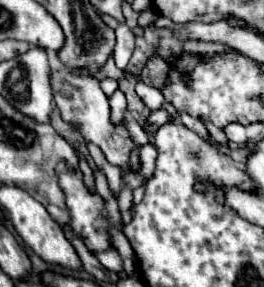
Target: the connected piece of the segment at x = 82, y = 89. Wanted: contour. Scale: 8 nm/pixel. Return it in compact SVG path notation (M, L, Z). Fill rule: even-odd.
M61 68L59 72L51 74L51 90L53 90L53 102L59 108L61 118L67 124L75 126L85 142L99 146L99 150L103 152L105 160L121 170L123 184L127 188L137 190L139 186L147 184L153 178L155 160L157 160L157 148L153 144L143 144L143 146L135 144L135 140L131 138L131 134L127 130L127 120L131 118L131 112L125 112L125 116L123 116L123 120L119 124L115 124L111 120L109 98L101 90L101 82L95 76L91 76L91 74L75 74L75 72L67 70L67 68ZM135 150L139 150L139 160L141 160L139 168L131 166L131 154Z

